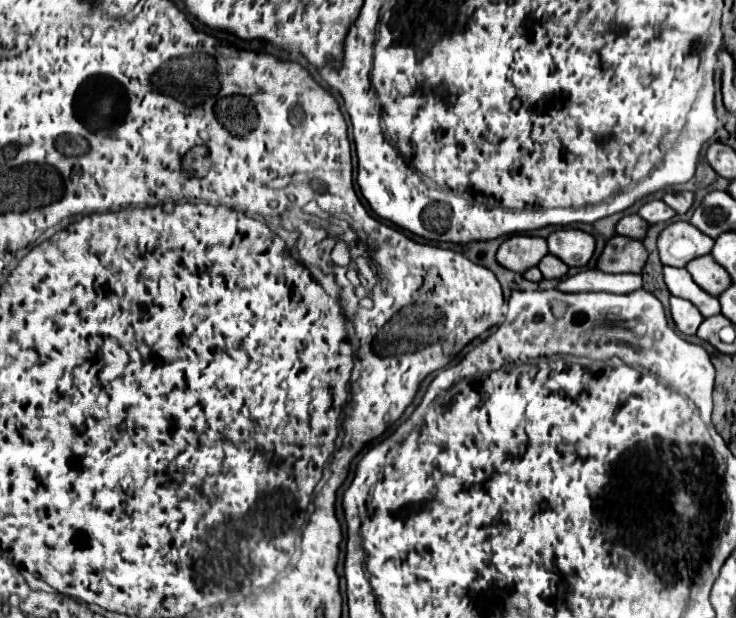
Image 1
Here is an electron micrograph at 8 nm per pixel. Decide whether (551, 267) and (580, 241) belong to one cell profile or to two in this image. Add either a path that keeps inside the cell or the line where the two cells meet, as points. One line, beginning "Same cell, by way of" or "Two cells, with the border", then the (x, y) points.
Two cells, with the border (549, 253), (552, 254), (552, 256), (555, 256), (556, 258), (562, 260), (562, 262), (564, 262), (564, 264), (567, 264), (569, 267)

